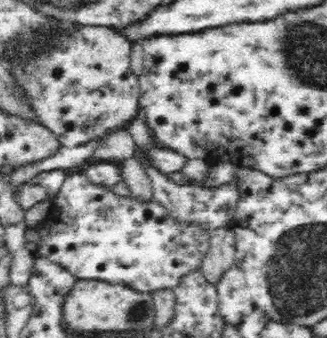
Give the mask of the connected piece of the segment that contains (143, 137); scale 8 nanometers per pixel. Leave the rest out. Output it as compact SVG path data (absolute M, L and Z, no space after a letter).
M141 116L130 122L126 131L134 140L135 153L139 157L143 157L143 161L152 169L170 174L179 171L184 165L186 157L156 142L154 135Z

